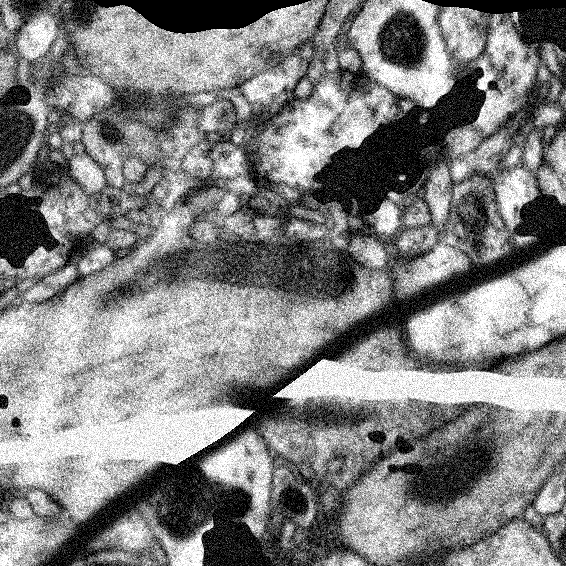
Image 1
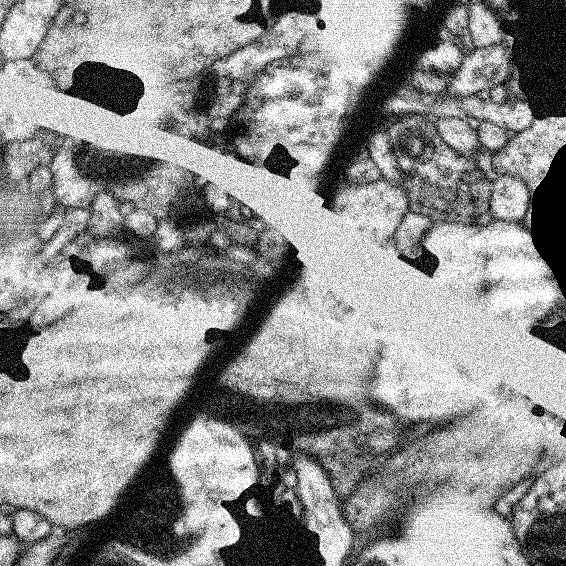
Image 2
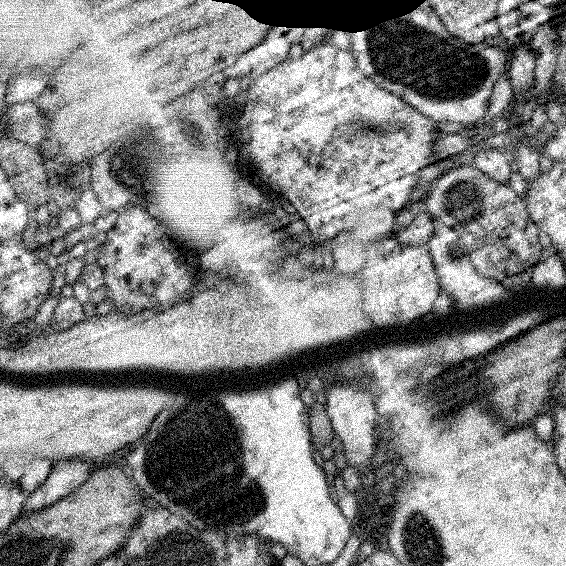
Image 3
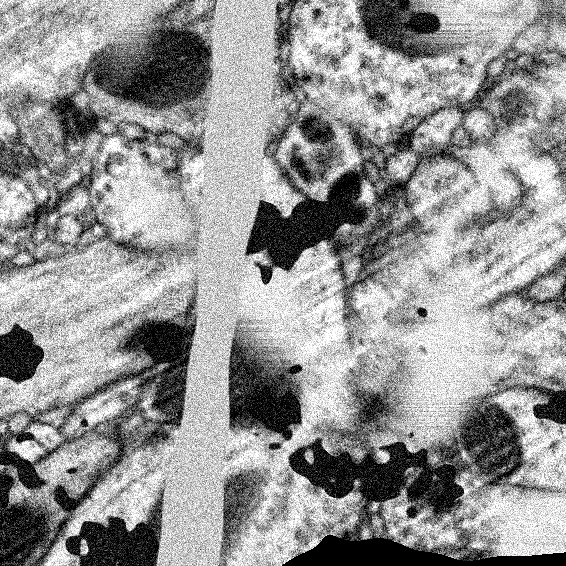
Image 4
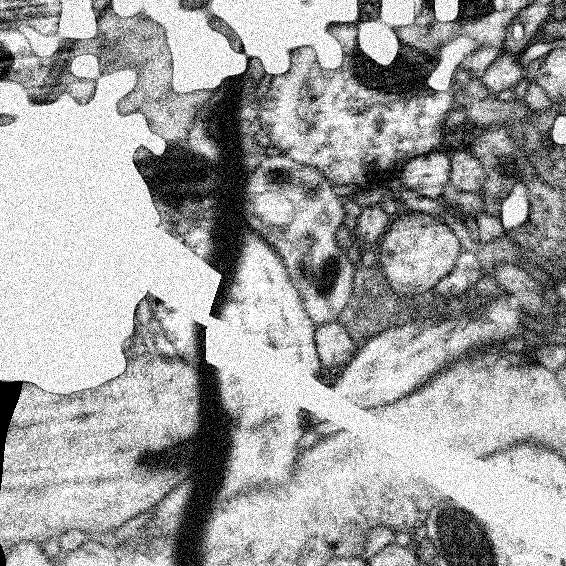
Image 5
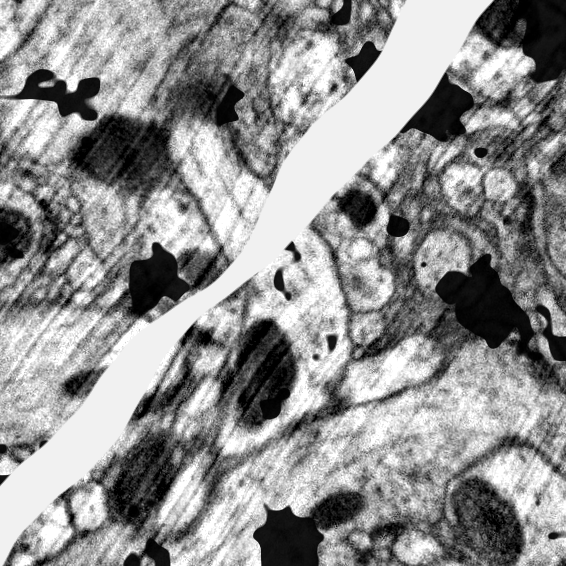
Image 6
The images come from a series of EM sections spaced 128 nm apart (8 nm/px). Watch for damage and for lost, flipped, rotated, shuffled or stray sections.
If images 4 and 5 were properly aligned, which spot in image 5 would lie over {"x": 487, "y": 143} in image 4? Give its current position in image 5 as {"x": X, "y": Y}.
{"x": 473, "y": 192}

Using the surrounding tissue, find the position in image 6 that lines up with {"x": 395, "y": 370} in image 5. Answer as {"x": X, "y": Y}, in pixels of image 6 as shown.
{"x": 425, "y": 363}

